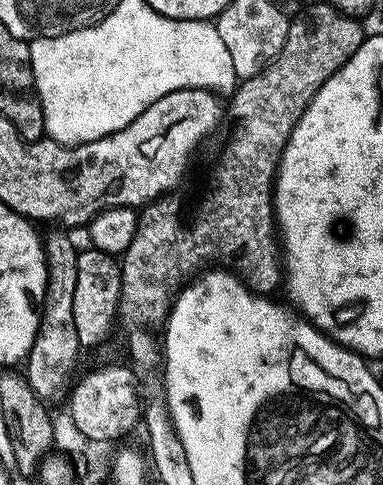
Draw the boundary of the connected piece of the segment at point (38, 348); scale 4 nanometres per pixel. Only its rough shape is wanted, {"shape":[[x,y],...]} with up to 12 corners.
{"shape":[[44,240],[50,287],[26,381],[43,402],[67,395],[78,352],[74,248]]}

